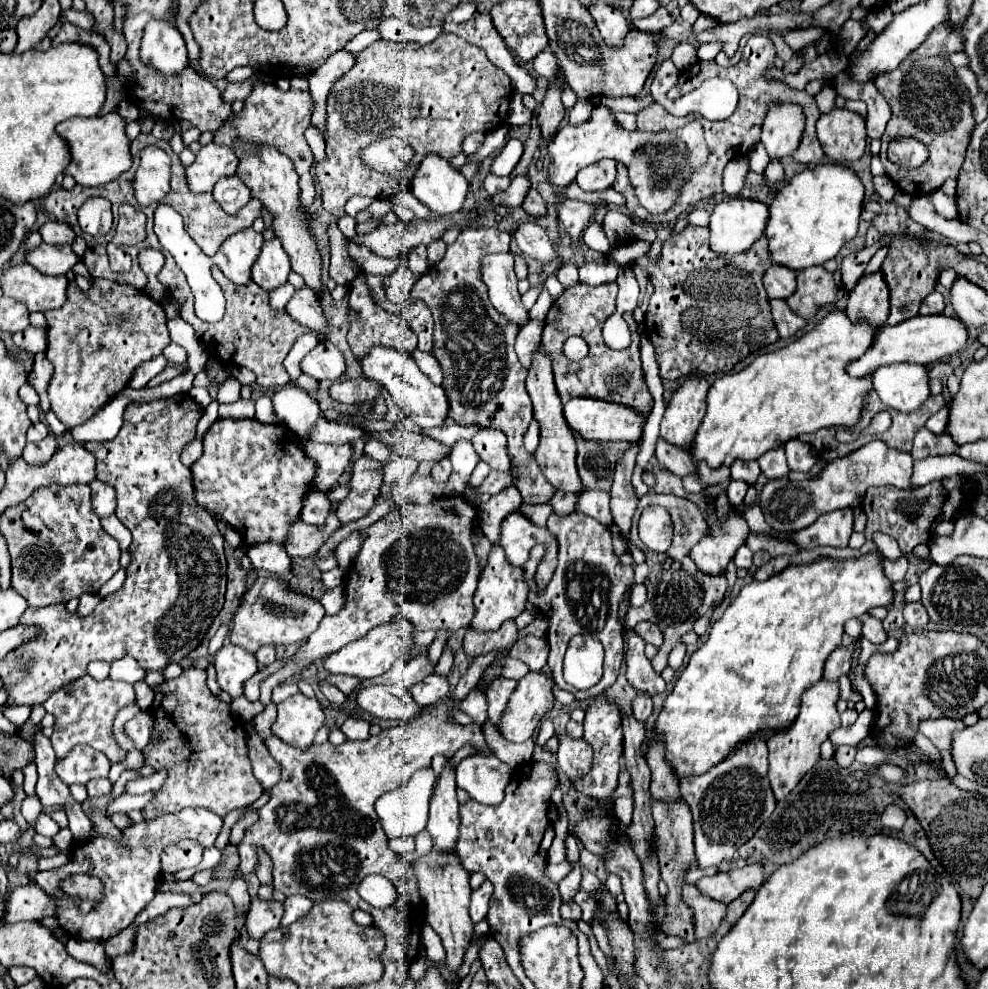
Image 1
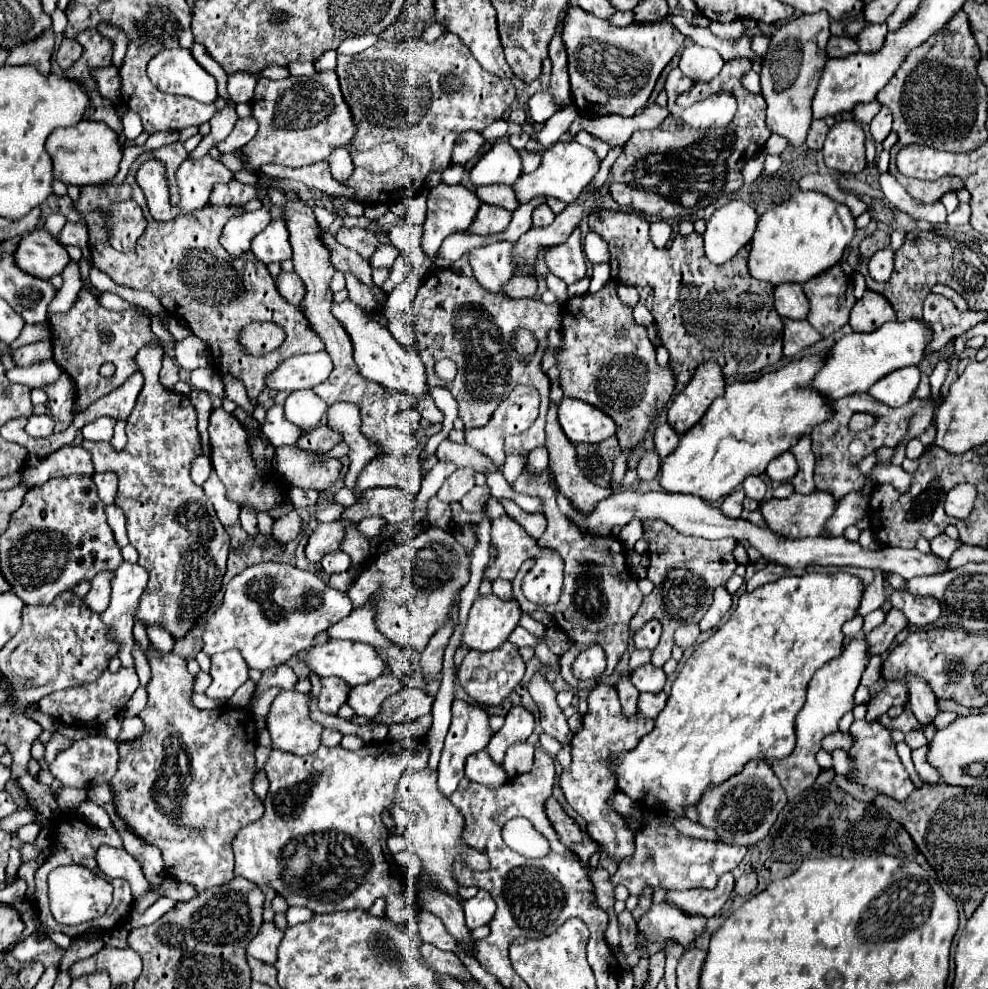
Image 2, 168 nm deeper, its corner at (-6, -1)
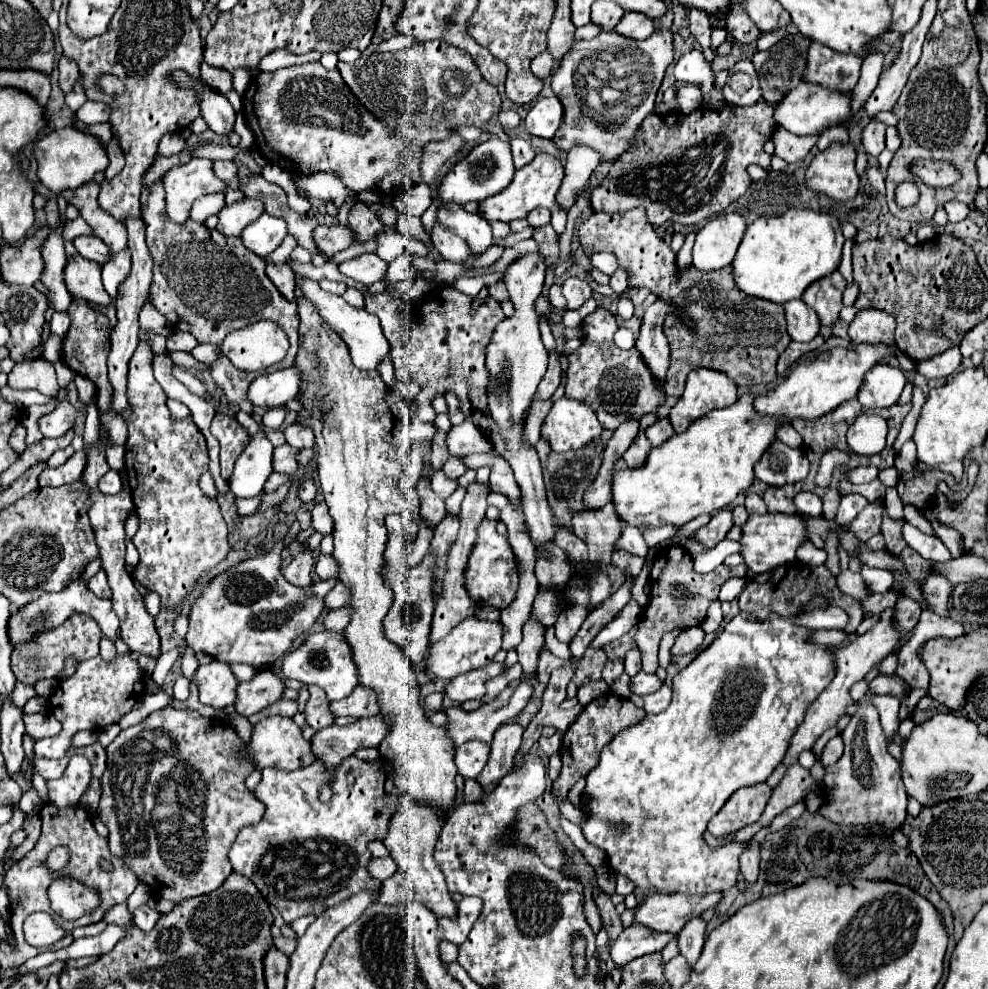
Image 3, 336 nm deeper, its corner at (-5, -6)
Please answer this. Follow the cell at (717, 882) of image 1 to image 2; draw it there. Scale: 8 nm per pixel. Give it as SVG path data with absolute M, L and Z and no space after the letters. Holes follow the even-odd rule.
M723 874L713 890L707 888L689 888L681 892L669 892L667 902L673 902L681 910L687 910L691 914L703 914L703 916L715 916L723 904L729 900L731 892L735 888L735 876Z

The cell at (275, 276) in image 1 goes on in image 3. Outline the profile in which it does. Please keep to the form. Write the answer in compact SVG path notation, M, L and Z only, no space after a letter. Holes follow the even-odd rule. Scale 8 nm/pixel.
M262 213L256 221L252 221L242 231L242 243L256 255L266 257L272 253L286 235L286 221L280 217L272 217L268 213Z

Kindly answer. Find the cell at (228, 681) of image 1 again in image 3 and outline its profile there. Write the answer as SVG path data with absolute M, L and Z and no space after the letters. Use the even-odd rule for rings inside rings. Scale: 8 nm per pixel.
M212 661L208 665L200 665L194 673L194 683L198 685L202 705L224 709L234 703L234 683L238 681L226 663Z

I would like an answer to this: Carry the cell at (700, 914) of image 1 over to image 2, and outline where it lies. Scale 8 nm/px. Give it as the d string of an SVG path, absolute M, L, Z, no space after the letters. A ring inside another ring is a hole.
M653 904L651 910L637 922L639 932L653 936L657 942L675 940L689 946L707 928L707 918L701 914L687 914L675 904Z

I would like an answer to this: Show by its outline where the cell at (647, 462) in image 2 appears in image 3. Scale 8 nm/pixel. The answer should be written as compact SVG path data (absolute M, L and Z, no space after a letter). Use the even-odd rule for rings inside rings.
M638 435L622 457L628 463L628 467L640 467L640 463L644 463L648 453L650 453L650 441L644 435Z

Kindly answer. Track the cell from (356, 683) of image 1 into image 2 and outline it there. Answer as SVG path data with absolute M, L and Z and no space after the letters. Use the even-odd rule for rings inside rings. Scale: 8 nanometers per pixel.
M321 678L323 682L323 690L321 690L321 698L319 698L319 710L325 714L337 714L339 706L347 702L351 686L347 682L343 682L343 678Z

